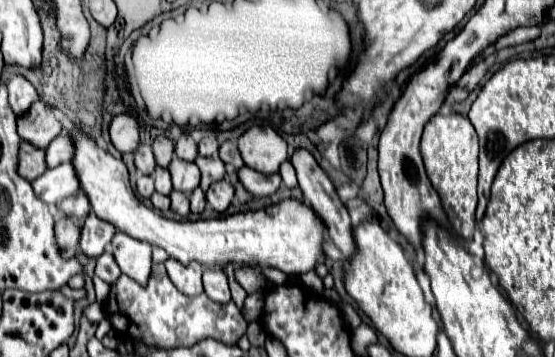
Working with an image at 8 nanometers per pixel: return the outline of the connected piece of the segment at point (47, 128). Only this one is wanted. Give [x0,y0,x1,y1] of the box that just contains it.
[17,102,61,148]

